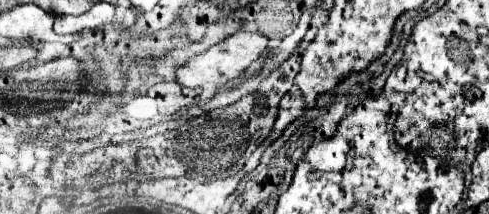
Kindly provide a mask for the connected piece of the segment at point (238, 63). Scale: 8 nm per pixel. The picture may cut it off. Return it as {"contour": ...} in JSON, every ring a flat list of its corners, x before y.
{"contour":[[257,32,233,34,233,38,227,38,227,40,219,42,211,50,195,56,189,64,181,66,177,70,177,80,179,80,179,84,183,84,187,88,199,88,207,82,223,86,223,84,235,80,243,70,247,70,251,66,251,62,257,60,267,50,267,42,269,42,269,38,265,38,263,34,257,34]]}

